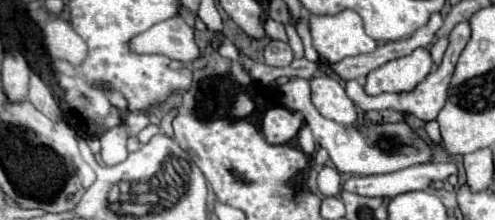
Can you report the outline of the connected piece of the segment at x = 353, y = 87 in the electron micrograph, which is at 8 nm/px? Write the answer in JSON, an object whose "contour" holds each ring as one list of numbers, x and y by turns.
{"contour":[[461,22,457,24,451,34,449,34,449,46,447,46,447,52,443,56,443,62,437,66,437,72,431,72,413,92,403,92,403,94,379,94,379,96,369,96,365,94,365,90,357,84,357,80,347,80,345,82,345,92,347,96,357,104,361,106,363,110,387,110,389,106,395,108,395,110,407,110,411,114,415,114,417,118,429,122,429,120,435,120,439,110,443,108,445,100,447,100,447,88,449,88,449,80,453,76,453,70,455,70,455,64,457,64,457,58,459,54,463,52,465,44,469,42,469,36,471,36,471,28,467,22]]}

